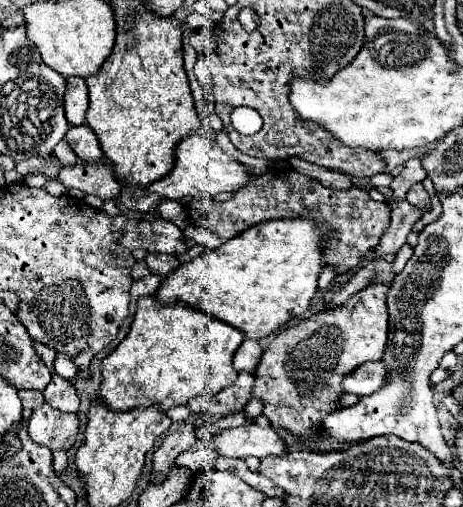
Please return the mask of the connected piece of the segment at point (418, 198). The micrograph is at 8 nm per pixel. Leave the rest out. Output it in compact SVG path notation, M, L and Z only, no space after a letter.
M416 183L416 185L408 191L408 197L406 197L406 199L410 201L410 205L418 207L422 213L430 211L430 207L432 207L430 195L426 193L426 189L424 189L424 185L422 185L422 183Z

